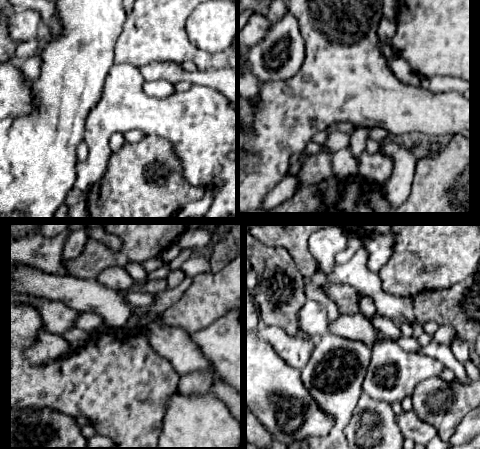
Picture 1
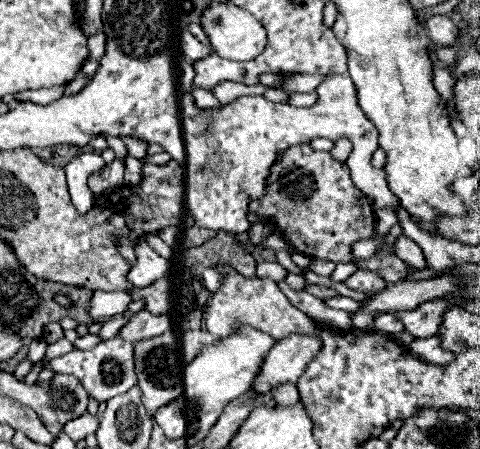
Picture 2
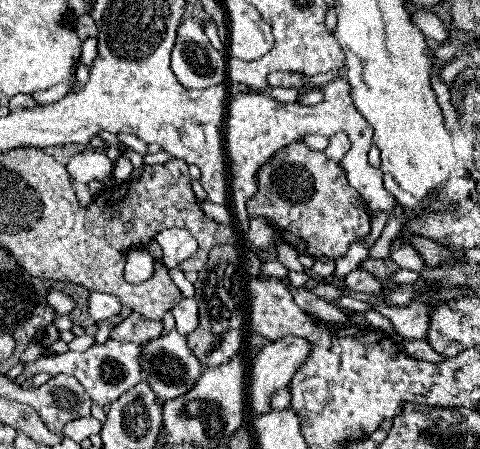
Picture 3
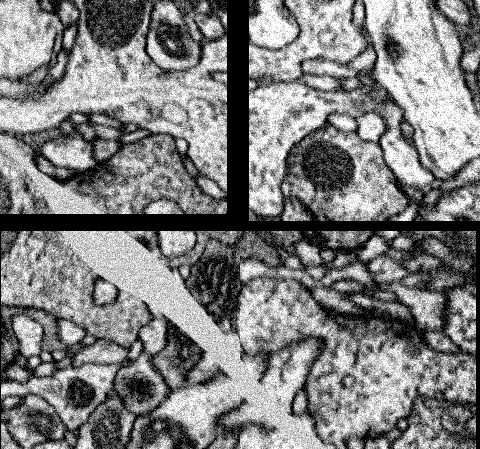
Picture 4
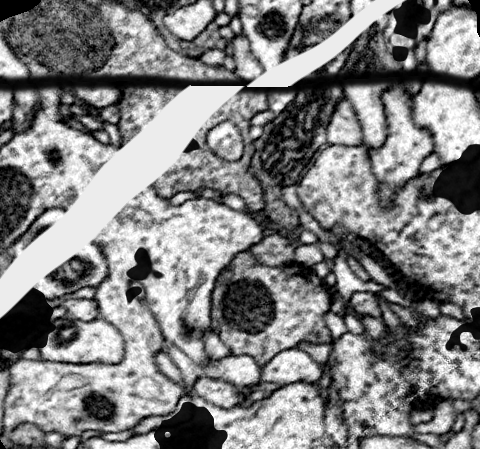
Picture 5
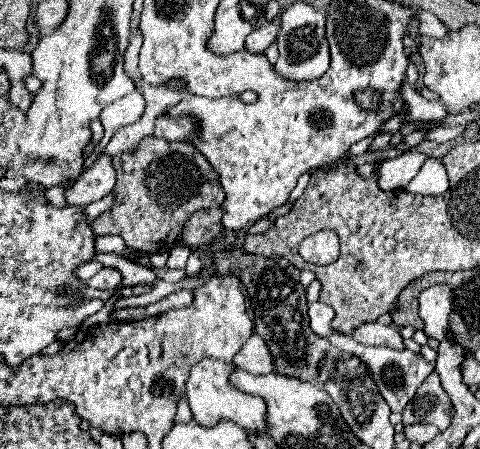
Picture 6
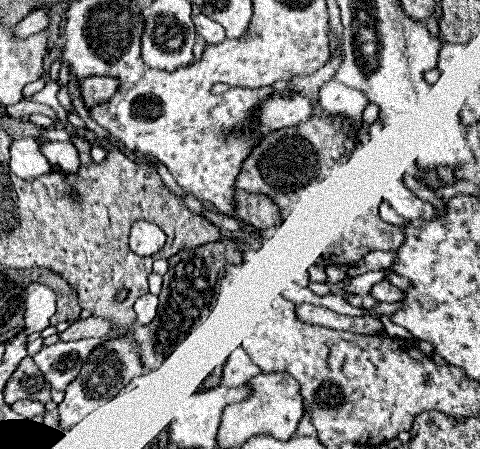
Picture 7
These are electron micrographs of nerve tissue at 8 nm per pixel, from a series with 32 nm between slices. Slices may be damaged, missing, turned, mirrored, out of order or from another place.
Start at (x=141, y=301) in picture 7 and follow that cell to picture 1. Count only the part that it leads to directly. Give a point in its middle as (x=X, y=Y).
(x=312, y=319)

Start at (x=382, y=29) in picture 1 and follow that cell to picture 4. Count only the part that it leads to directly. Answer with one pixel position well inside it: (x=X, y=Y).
(x=69, y=36)

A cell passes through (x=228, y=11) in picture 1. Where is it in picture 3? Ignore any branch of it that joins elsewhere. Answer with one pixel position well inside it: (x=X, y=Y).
(x=244, y=35)

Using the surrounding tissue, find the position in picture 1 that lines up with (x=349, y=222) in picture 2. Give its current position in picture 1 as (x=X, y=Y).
(x=112, y=212)

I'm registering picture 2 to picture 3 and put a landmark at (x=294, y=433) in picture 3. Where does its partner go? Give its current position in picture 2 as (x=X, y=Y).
(x=301, y=432)

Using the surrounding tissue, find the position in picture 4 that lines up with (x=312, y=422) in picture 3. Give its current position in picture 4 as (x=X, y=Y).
(x=330, y=421)

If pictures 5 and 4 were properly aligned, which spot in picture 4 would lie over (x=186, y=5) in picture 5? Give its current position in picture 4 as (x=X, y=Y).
(x=14, y=338)

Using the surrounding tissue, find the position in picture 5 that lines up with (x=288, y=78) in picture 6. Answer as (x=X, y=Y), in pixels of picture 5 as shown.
(x=100, y=265)

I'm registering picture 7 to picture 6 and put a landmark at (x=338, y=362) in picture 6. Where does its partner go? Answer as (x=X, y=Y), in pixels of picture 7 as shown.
(x=127, y=349)

